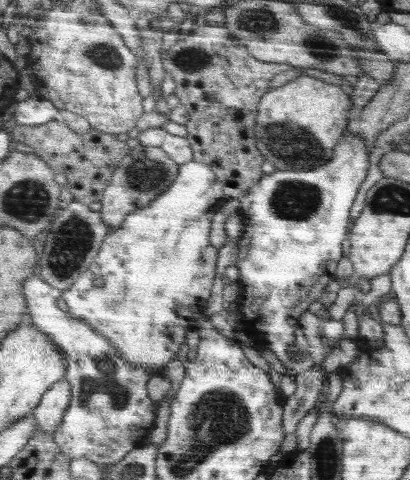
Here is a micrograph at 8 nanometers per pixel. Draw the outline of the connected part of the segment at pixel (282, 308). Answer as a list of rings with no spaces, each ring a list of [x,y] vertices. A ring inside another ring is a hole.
[[[345,133],[341,136],[341,139],[337,141],[337,146],[333,147],[333,158],[329,159],[328,163],[323,164],[323,166],[304,170],[304,171],[284,171],[275,170],[270,174],[265,174],[257,184],[251,186],[247,190],[247,194],[243,198],[237,198],[240,202],[239,216],[243,222],[242,236],[239,239],[238,245],[240,248],[239,252],[239,263],[235,266],[239,269],[239,283],[241,289],[240,300],[235,301],[238,313],[241,317],[243,323],[255,336],[257,346],[263,346],[267,350],[271,350],[277,359],[283,363],[283,365],[289,370],[290,373],[302,373],[309,370],[316,363],[308,354],[304,357],[290,358],[289,348],[295,344],[295,330],[301,328],[300,316],[304,312],[309,310],[309,305],[315,300],[321,300],[322,293],[327,286],[329,280],[335,279],[334,274],[337,270],[337,262],[341,258],[341,242],[345,240],[345,234],[347,234],[347,222],[349,222],[349,210],[353,206],[353,200],[357,196],[357,190],[359,186],[363,184],[363,180],[367,178],[367,170],[369,170],[369,151],[365,147],[365,139],[359,137],[359,135],[351,135],[351,133]]]

